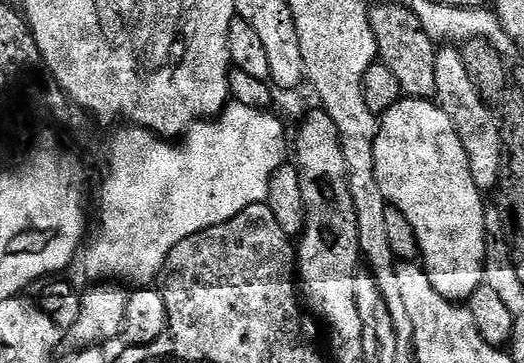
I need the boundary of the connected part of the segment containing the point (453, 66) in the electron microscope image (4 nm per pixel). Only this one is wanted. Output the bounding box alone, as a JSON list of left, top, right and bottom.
[436,44,503,192]

